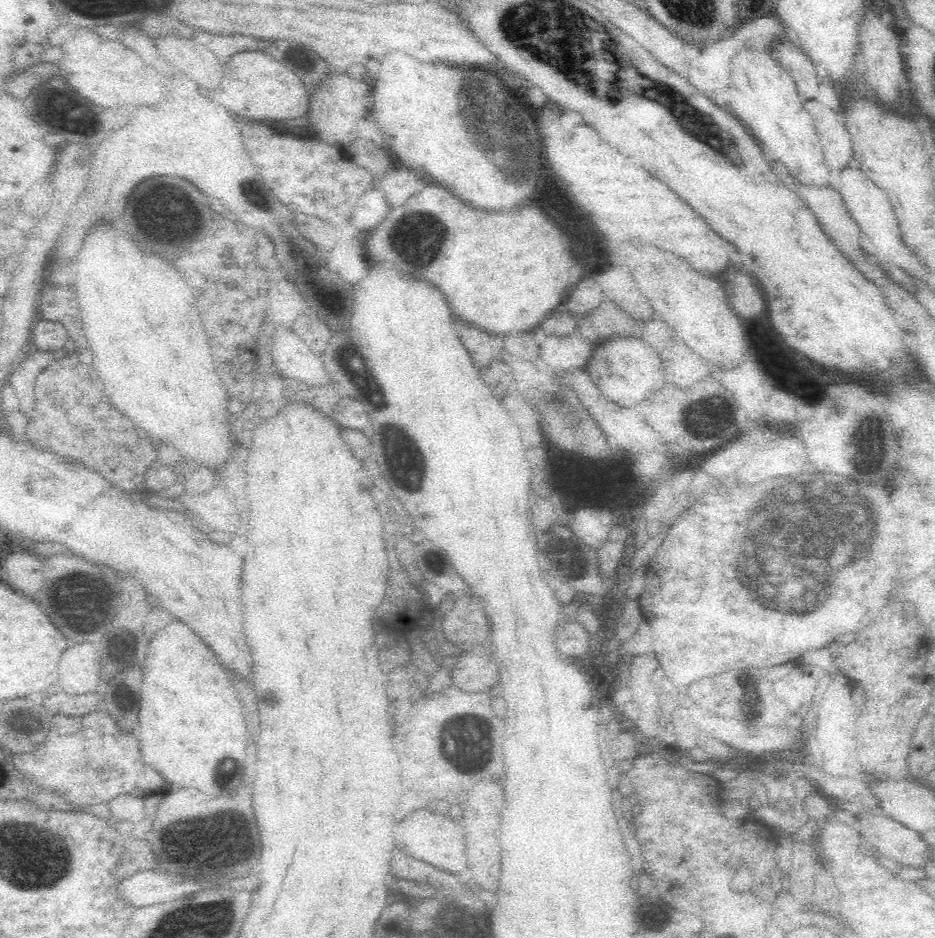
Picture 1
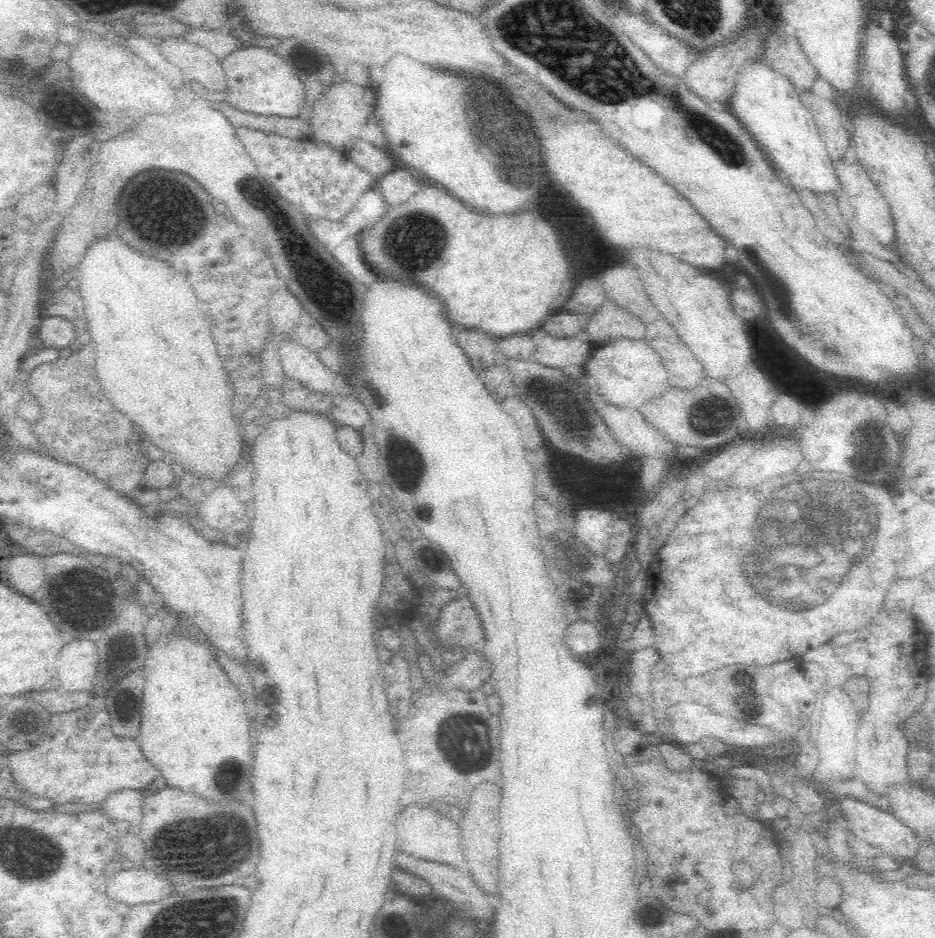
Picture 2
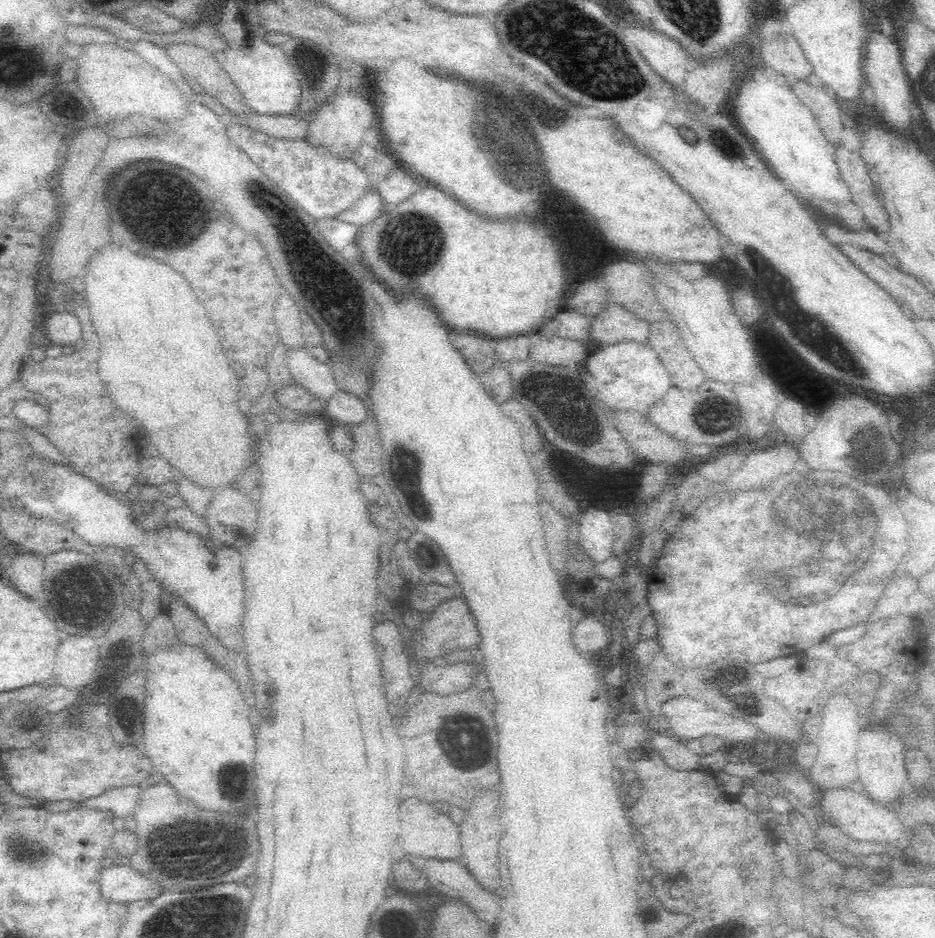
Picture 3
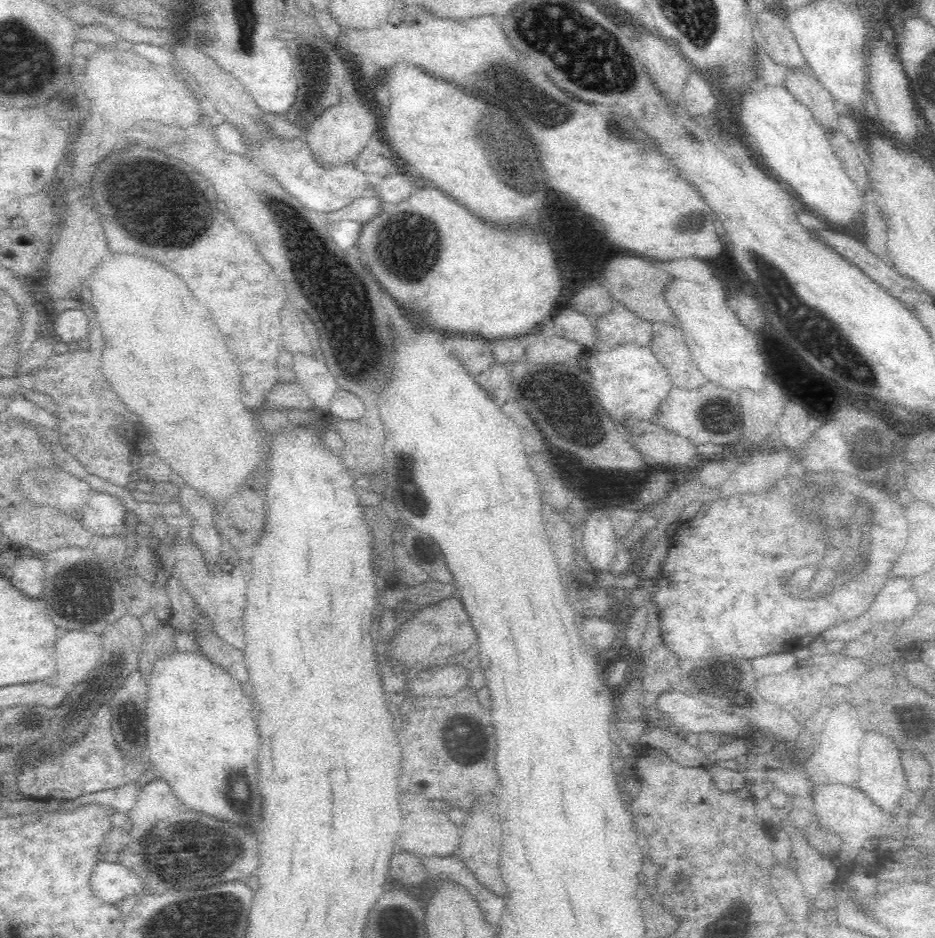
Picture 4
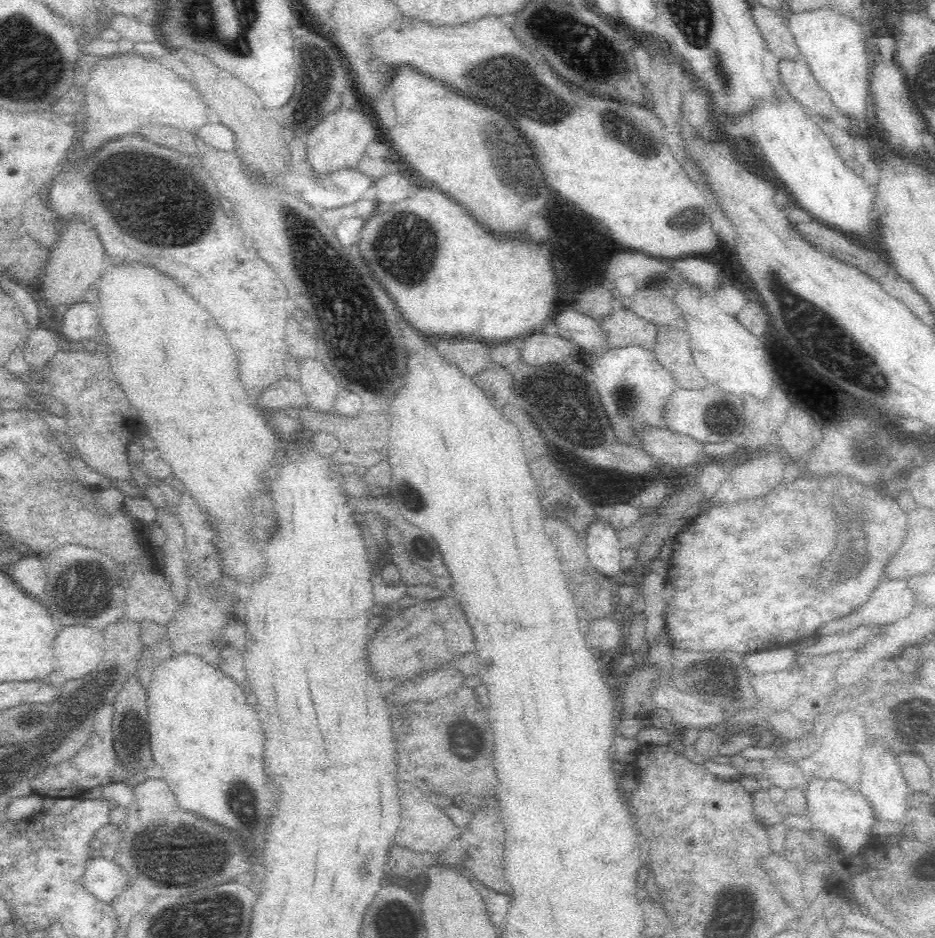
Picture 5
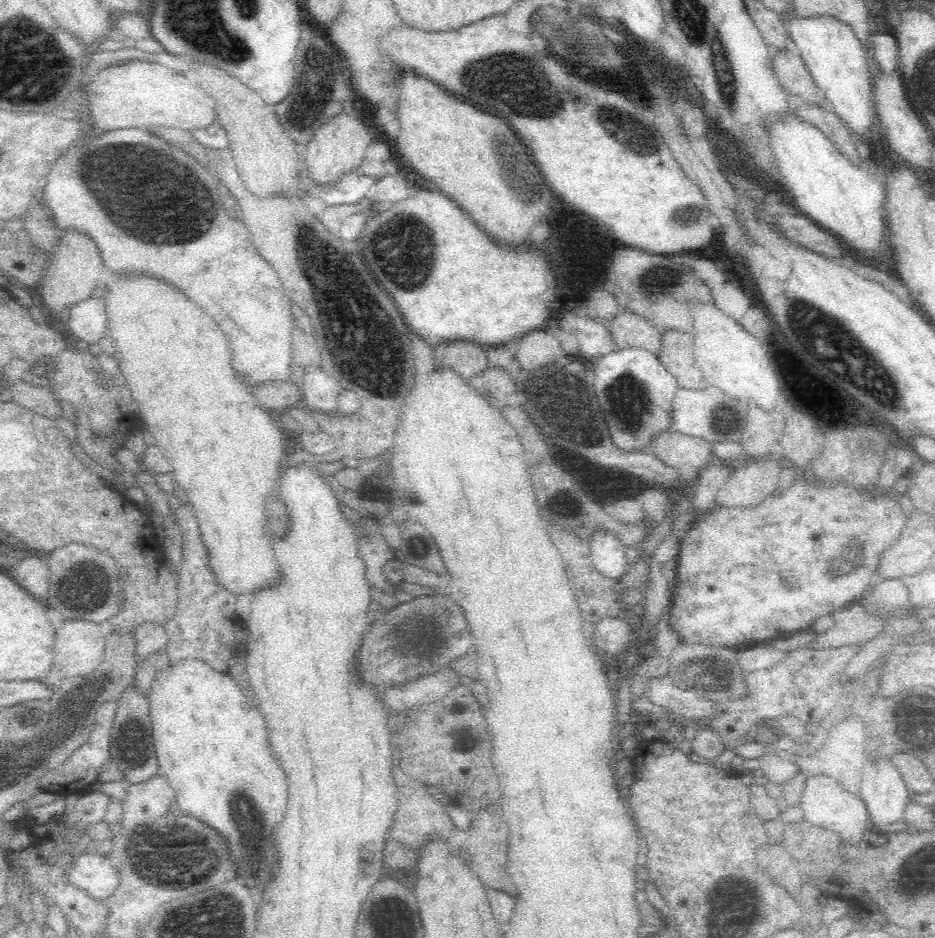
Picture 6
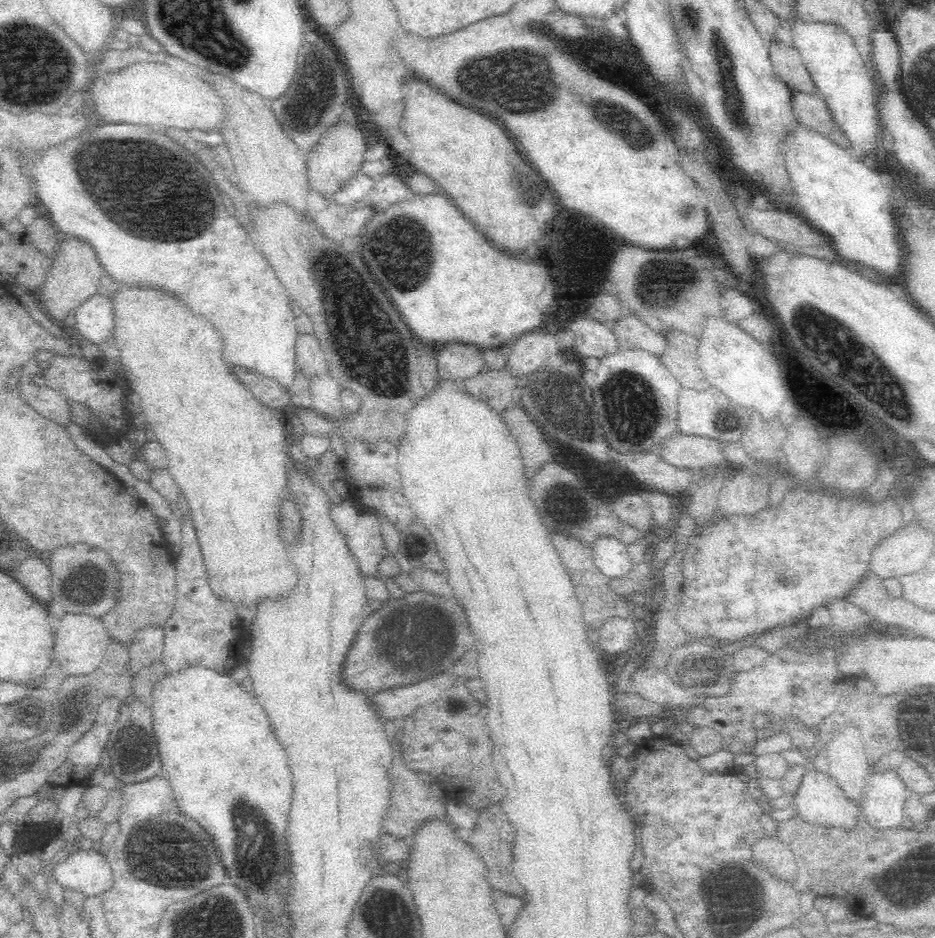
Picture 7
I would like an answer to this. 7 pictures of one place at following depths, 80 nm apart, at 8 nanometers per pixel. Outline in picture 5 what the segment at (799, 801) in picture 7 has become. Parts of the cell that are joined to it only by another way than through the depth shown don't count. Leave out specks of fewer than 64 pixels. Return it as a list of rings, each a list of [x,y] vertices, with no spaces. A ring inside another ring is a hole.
[[[834,780],[810,782],[806,796],[808,796],[808,810],[814,814],[812,816],[814,828],[832,834],[838,840],[842,838],[842,854],[848,854],[848,856],[858,854],[858,850],[868,842],[870,830],[878,822],[878,816],[876,816],[872,804],[860,792],[854,792],[846,784],[834,782]],[[844,844],[846,844],[846,848],[844,848]]]

